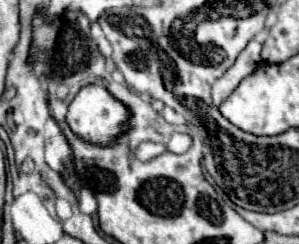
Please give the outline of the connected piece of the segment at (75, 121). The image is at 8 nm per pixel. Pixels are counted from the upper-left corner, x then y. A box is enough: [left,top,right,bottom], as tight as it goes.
[67,83,129,145]

